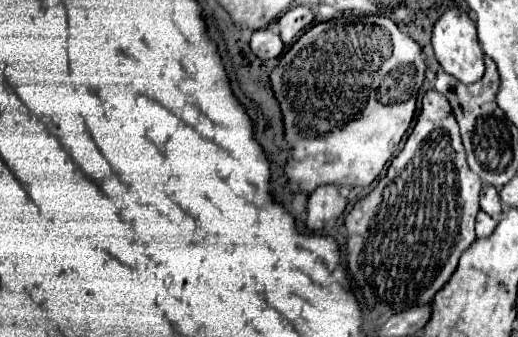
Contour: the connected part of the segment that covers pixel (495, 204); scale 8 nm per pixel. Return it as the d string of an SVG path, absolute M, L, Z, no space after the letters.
M488 187L482 195L480 195L480 209L488 215L500 215L502 213L502 203L498 199L498 191L494 187Z

